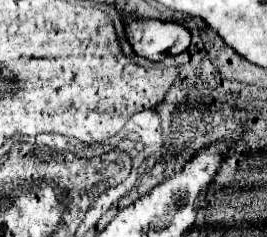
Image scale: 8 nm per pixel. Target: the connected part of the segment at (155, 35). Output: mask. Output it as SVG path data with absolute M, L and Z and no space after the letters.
M154 18L126 20L126 38L132 50L146 60L164 60L190 46L190 32L182 24Z

